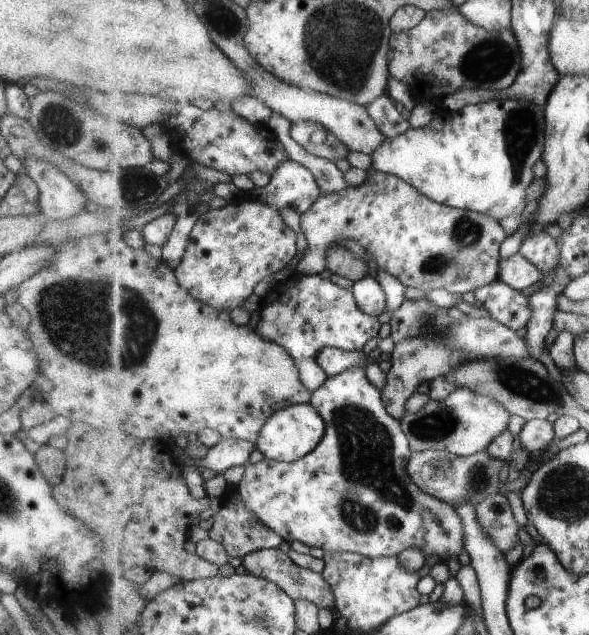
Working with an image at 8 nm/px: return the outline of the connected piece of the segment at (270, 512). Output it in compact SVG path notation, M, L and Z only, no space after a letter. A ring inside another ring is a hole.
M367 355L367 362L360 363L349 367L336 375L329 377L328 380L319 389L313 392L312 400L310 401L315 409L323 416L326 421L327 429L326 436L321 440L321 443L305 457L301 459L286 462L277 461L271 458L264 457L256 464L247 462L245 465L244 475L237 485L237 491L242 494L247 506L250 507L268 526L271 526L285 541L285 546L292 541L300 541L309 547L318 547L326 552L355 552L370 558L378 557L393 557L399 556L402 551L409 548L419 548L424 551L429 557L437 555L439 561L445 563L451 557L458 560L460 553L466 550L466 535L464 532L464 523L462 515L457 511L454 505L441 501L439 498L433 497L431 494L423 491L413 478L408 469L408 463L413 455L413 450L410 446L410 439L402 426L402 420L394 418L386 408L382 400L381 390L370 380L368 376L368 367L372 361Z

